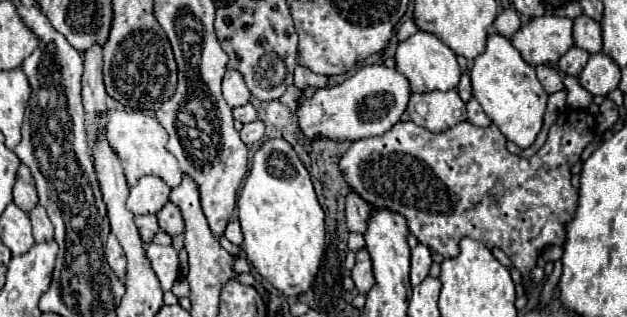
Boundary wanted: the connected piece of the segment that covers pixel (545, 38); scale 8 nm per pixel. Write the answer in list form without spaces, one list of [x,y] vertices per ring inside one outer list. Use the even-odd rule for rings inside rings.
[[[540,16],[522,26],[510,40],[532,66],[556,64],[572,46],[572,20]]]

